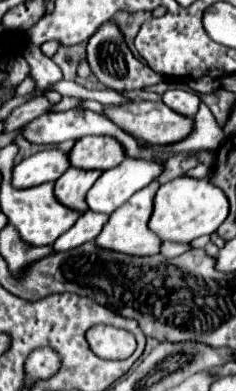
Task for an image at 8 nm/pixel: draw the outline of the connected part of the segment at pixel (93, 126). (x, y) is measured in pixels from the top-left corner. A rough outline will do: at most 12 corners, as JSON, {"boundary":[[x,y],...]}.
{"boundary":[[85,108],[43,114],[21,128],[31,144],[113,136],[131,158],[153,158],[105,114]]}

